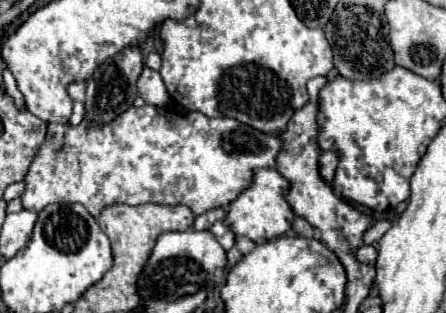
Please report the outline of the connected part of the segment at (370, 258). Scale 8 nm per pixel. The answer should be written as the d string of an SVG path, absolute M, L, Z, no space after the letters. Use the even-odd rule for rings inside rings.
M359 246L359 250L355 252L355 258L359 260L359 262L363 262L363 264L375 264L375 258L377 258L377 250L373 248L373 246Z

